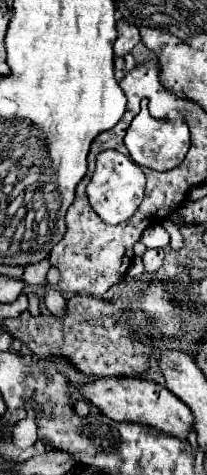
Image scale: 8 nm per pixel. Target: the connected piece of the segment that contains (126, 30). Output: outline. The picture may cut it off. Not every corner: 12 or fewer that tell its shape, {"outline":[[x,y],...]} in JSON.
{"outline":[[126,21],[116,23],[114,55],[124,57],[140,41]]}

